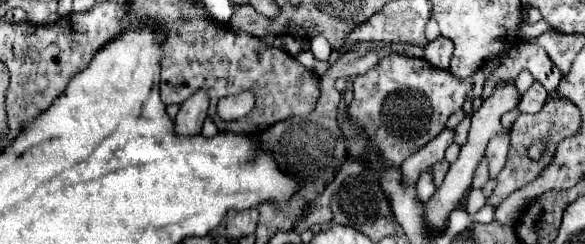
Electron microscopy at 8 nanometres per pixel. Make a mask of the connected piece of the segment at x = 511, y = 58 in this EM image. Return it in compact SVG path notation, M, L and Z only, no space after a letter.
M518 44L514 50L500 56L500 64L492 74L493 78L485 83L481 97L486 99L492 94L497 79L512 80L522 70L532 72L532 76L548 90L548 94L558 88L558 82L562 78L560 70L556 70L556 64L548 56L544 56L544 50L540 46Z

